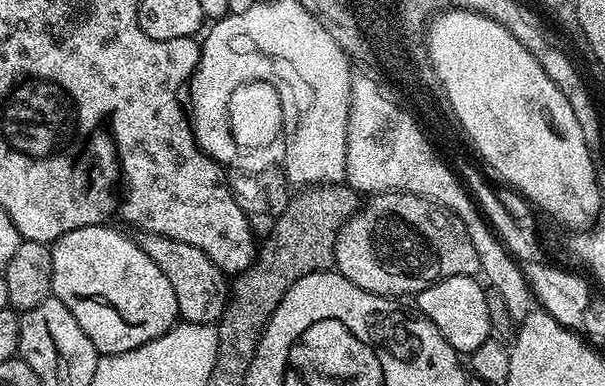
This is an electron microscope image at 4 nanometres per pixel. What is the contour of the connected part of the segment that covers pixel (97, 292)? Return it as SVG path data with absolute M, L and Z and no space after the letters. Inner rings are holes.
M106 224L76 228L53 242L52 294L64 304L64 308L68 308L68 312L72 312L72 316L76 316L76 324L84 328L84 336L92 340L99 355L105 356L132 352L132 348L140 348L156 340L161 334L167 334L179 317L176 292L172 292L172 284L168 284L164 272L148 260L133 237L102 225Z

